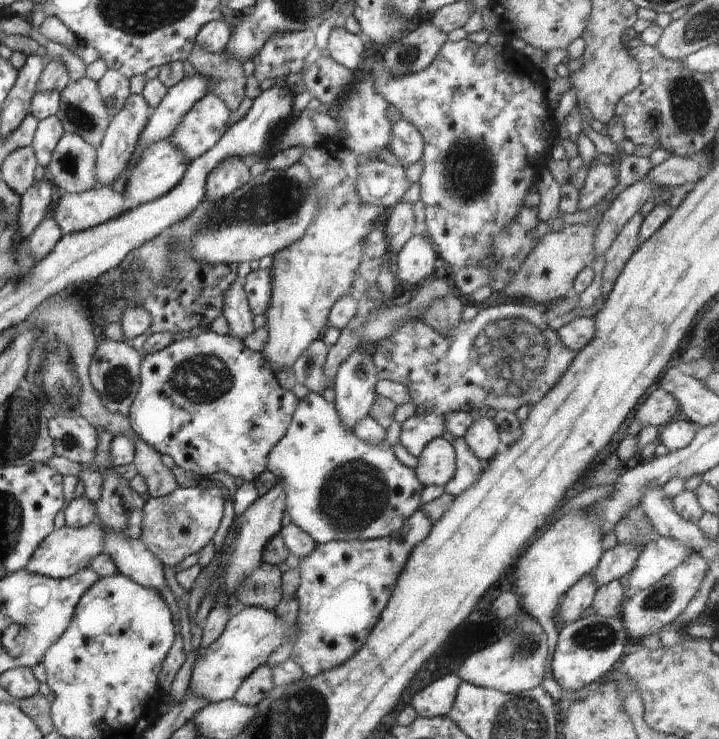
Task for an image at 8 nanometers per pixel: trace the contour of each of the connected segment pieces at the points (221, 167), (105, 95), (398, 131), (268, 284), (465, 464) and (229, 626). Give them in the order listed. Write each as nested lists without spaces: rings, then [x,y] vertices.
[[[231,156],[221,160],[207,176],[204,184],[204,196],[214,202],[220,199],[225,199],[225,196],[232,194],[237,188],[240,188],[244,183],[251,179],[249,171],[250,162],[241,156]]]
[[[108,69],[97,81],[99,97],[103,100],[110,118],[123,109],[126,99],[131,95],[129,82],[129,78],[116,69]]]
[[[400,119],[392,125],[388,149],[404,168],[421,160],[423,148],[424,139],[421,132],[408,120]]]
[[[267,269],[251,271],[244,279],[243,287],[250,310],[254,315],[264,315],[272,300],[272,279]]]
[[[458,437],[453,443],[453,447],[455,448],[457,469],[455,470],[454,478],[447,482],[445,491],[457,497],[479,479],[485,464],[476,458],[464,437]]]
[[[245,607],[227,620],[218,640],[207,649],[197,649],[190,688],[197,695],[206,697],[208,702],[232,699],[244,679],[260,665],[266,665],[272,652],[278,650],[288,640],[295,641],[300,634],[298,622],[288,624],[274,611],[260,607]]]

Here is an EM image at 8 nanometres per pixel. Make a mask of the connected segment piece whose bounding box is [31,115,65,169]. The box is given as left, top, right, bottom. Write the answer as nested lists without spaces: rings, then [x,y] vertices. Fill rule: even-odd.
[[[56,115],[47,116],[37,122],[31,144],[35,152],[37,164],[40,164],[45,169],[47,168],[52,153],[64,133],[62,123]]]

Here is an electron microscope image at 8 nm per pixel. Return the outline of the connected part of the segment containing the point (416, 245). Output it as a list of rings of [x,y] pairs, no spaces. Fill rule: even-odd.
[[[420,234],[412,235],[394,257],[394,262],[398,266],[397,278],[402,284],[411,284],[412,286],[417,284],[420,286],[420,284],[436,274],[434,266],[436,266],[437,253],[434,244],[428,236],[425,237]]]

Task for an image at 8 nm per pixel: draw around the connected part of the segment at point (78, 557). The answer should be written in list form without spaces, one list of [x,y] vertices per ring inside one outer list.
[[[95,522],[83,527],[71,527],[64,525],[54,529],[35,550],[35,554],[26,566],[29,573],[63,579],[72,576],[76,571],[85,569],[95,556],[103,552],[105,532]]]

